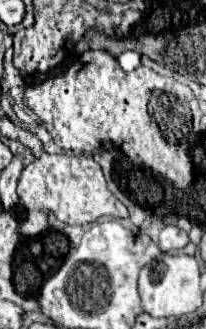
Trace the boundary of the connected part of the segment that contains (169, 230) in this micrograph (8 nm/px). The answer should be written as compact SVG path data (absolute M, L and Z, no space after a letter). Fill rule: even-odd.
M166 226L166 228L160 232L160 236L158 236L158 248L160 248L162 252L180 250L180 248L184 248L188 242L190 242L188 234L182 232L182 230L176 228L176 226Z

